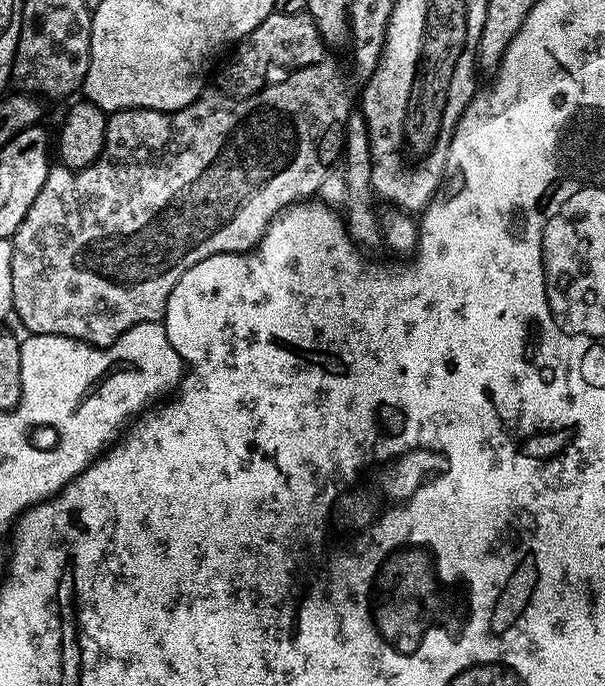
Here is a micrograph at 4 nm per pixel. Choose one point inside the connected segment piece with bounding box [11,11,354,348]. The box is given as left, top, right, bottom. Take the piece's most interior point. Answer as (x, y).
(100, 252)

